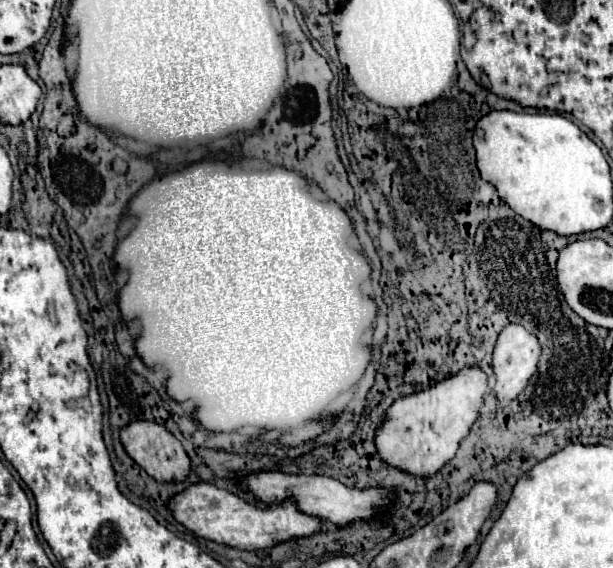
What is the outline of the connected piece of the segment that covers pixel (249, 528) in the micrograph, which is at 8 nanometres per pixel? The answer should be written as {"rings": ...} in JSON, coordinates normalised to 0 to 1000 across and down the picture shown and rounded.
{"rings":[[[336,849],[313,852],[300,859],[297,866],[284,870],[274,880],[274,898],[297,926],[313,933],[316,940],[359,954],[359,958],[395,965],[395,968],[424,968],[470,947],[509,944],[512,937],[525,933],[522,915],[512,908],[493,905],[476,880],[467,880],[457,891],[427,891],[427,887],[411,891],[401,880]]]}

